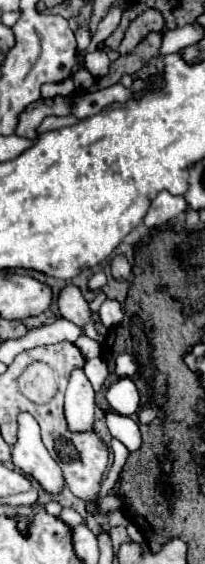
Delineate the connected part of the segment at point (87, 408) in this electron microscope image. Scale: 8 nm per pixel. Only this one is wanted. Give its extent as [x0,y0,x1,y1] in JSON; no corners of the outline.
[64,368,94,432]

